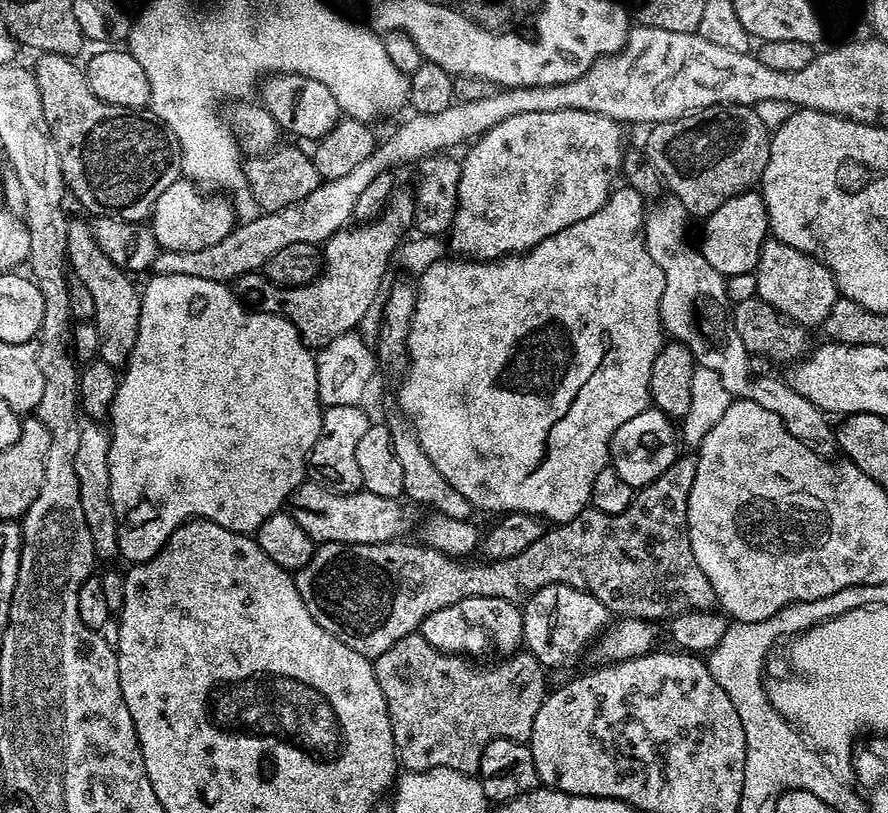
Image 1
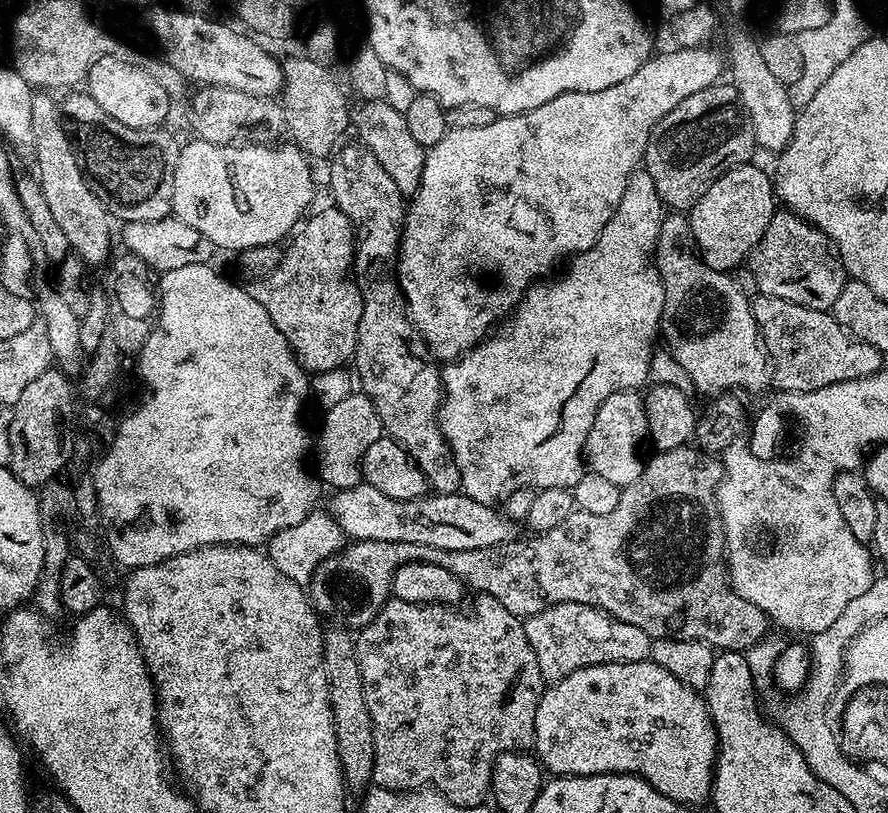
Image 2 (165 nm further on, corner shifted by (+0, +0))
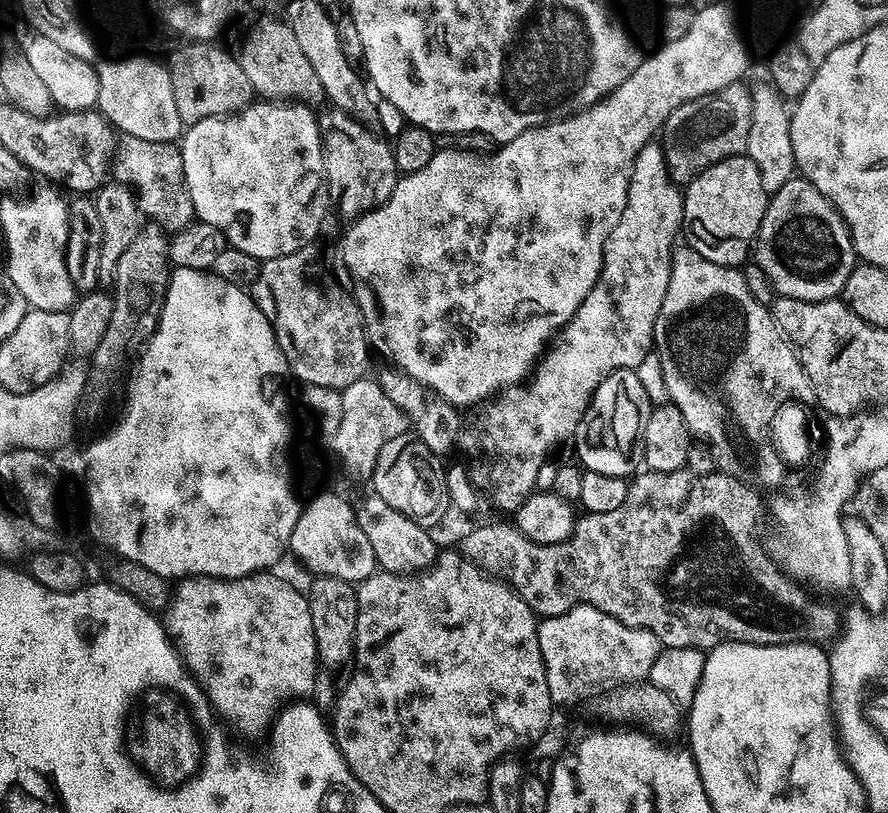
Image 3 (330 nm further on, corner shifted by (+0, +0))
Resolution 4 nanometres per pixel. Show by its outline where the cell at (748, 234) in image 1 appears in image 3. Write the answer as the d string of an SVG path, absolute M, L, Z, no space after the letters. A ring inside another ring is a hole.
M747 154L714 162L714 166L687 181L683 194L683 227L686 232L688 228L687 247L725 269L740 268L753 251L762 218L768 209L770 193L762 186L758 166L754 166Z

